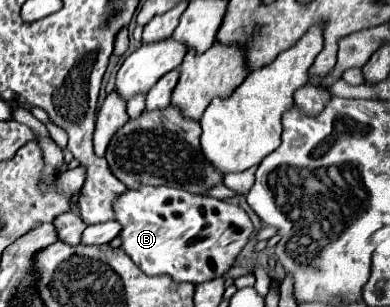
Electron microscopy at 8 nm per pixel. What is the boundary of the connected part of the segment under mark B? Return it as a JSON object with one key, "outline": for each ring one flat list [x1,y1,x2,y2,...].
{"outline":[[167,186,127,190,115,200,115,216,123,226,123,250,147,276,167,274,173,282,189,282,195,286,227,274,255,230,239,206]]}

